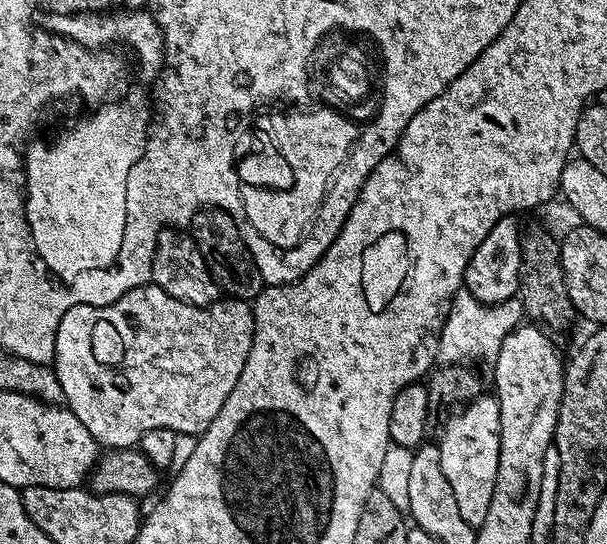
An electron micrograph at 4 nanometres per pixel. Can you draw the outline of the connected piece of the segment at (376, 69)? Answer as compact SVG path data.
M332 23L332 27L324 27L312 47L308 47L308 55L304 55L304 75L300 82L300 94L313 100L311 109L330 109L339 111L353 123L362 127L372 127L374 117L384 115L384 103L388 95L388 51L384 51L384 43L380 43L380 35L376 31L368 31L368 27L355 27L353 23Z

